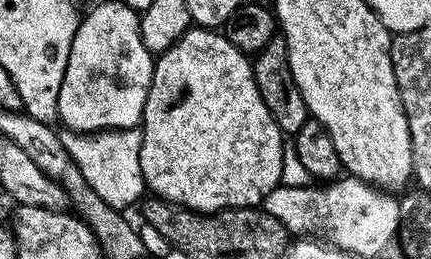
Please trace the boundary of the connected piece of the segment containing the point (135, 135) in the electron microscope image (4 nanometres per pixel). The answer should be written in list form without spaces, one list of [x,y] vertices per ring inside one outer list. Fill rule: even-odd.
[[[138,126],[95,129],[90,133],[75,133],[72,136],[72,139],[66,140],[68,153],[91,183],[91,187],[109,206],[126,209],[130,203],[138,204],[144,198],[145,184],[141,173],[143,133]]]

